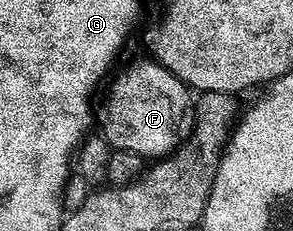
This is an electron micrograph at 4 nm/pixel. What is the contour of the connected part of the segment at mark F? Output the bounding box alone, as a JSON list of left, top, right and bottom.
[101,59,195,159]

